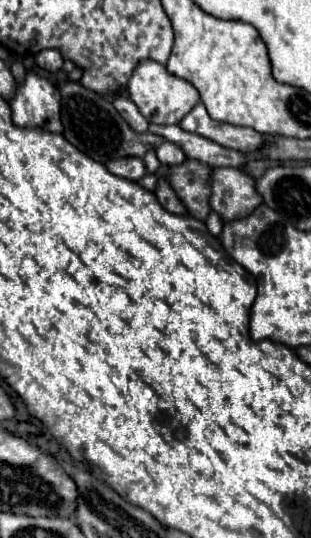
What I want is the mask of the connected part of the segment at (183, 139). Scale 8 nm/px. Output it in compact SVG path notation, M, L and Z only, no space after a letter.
M150 124L148 132L162 136L168 142L174 142L176 146L182 148L184 156L190 160L198 160L202 164L208 164L210 168L218 168L218 166L232 166L232 168L240 168L240 164L246 162L244 154L240 154L238 150L230 150L224 148L200 134L192 134L182 130L178 124L170 124L170 126L160 126L160 124Z

